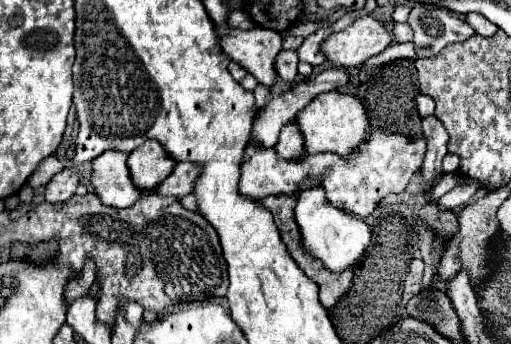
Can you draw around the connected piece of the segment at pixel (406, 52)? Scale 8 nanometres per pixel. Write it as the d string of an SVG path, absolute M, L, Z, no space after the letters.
M395 43L391 47L387 47L383 53L371 57L367 63L363 63L363 67L371 69L371 67L377 67L377 65L385 65L393 59L415 59L413 43Z

